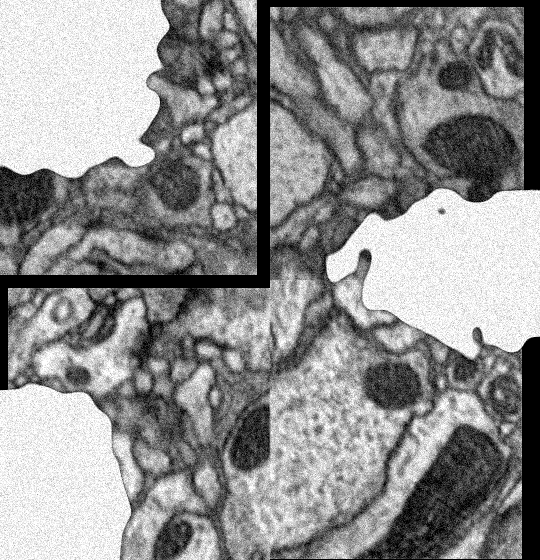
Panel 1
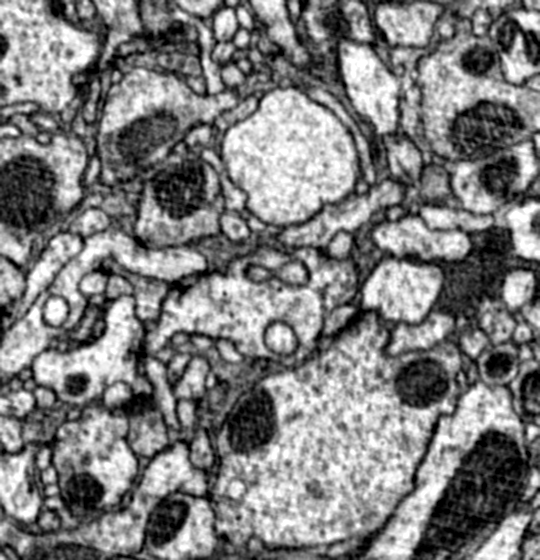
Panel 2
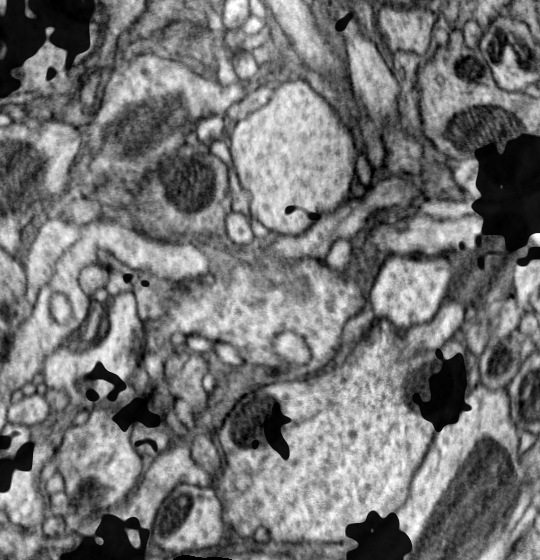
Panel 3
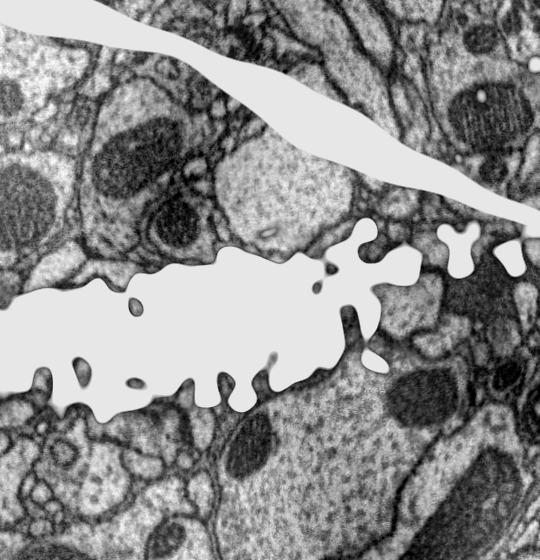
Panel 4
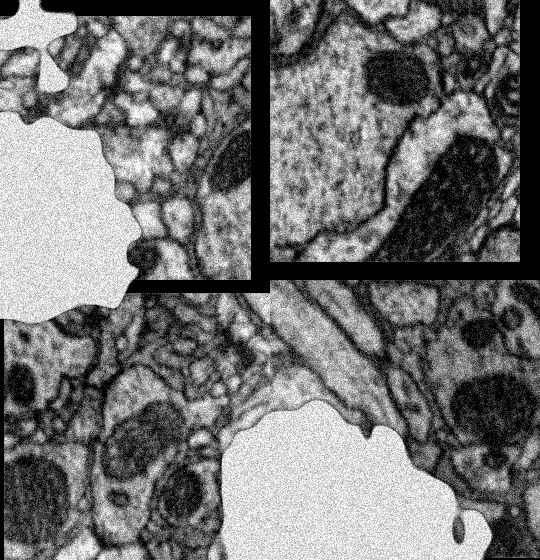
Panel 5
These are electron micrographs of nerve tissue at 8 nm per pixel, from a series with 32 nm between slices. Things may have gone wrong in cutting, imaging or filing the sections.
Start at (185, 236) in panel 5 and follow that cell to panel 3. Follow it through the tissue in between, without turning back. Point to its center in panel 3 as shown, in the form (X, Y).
(204, 452)

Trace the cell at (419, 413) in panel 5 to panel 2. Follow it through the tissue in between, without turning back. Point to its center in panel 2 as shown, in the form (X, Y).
(406, 166)

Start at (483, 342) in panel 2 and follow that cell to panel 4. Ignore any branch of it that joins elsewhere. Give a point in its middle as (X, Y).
(482, 354)

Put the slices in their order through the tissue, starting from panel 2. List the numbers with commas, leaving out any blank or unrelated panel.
2, 3, 1, 4, 5

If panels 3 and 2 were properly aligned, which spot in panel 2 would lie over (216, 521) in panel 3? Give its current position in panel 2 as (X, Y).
(209, 532)

